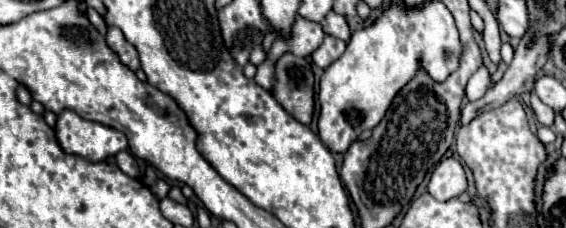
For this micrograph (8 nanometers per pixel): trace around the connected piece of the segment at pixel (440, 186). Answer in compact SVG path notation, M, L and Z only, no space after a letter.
M444 158L436 170L430 176L428 182L428 192L440 200L446 202L450 198L456 198L458 194L462 194L466 190L466 174L464 174L464 166L454 160L454 158Z

